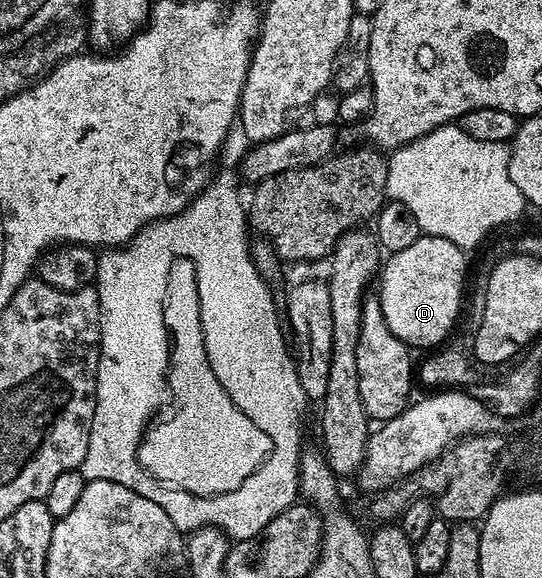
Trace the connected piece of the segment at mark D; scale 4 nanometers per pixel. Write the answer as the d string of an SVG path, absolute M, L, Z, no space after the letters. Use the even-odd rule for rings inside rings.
M423 235L412 243L412 247L404 247L404 251L396 251L385 258L376 296L384 311L384 323L388 323L392 335L409 345L411 350L430 351L445 342L442 340L449 335L462 309L466 257L467 254L456 247L456 243Z

